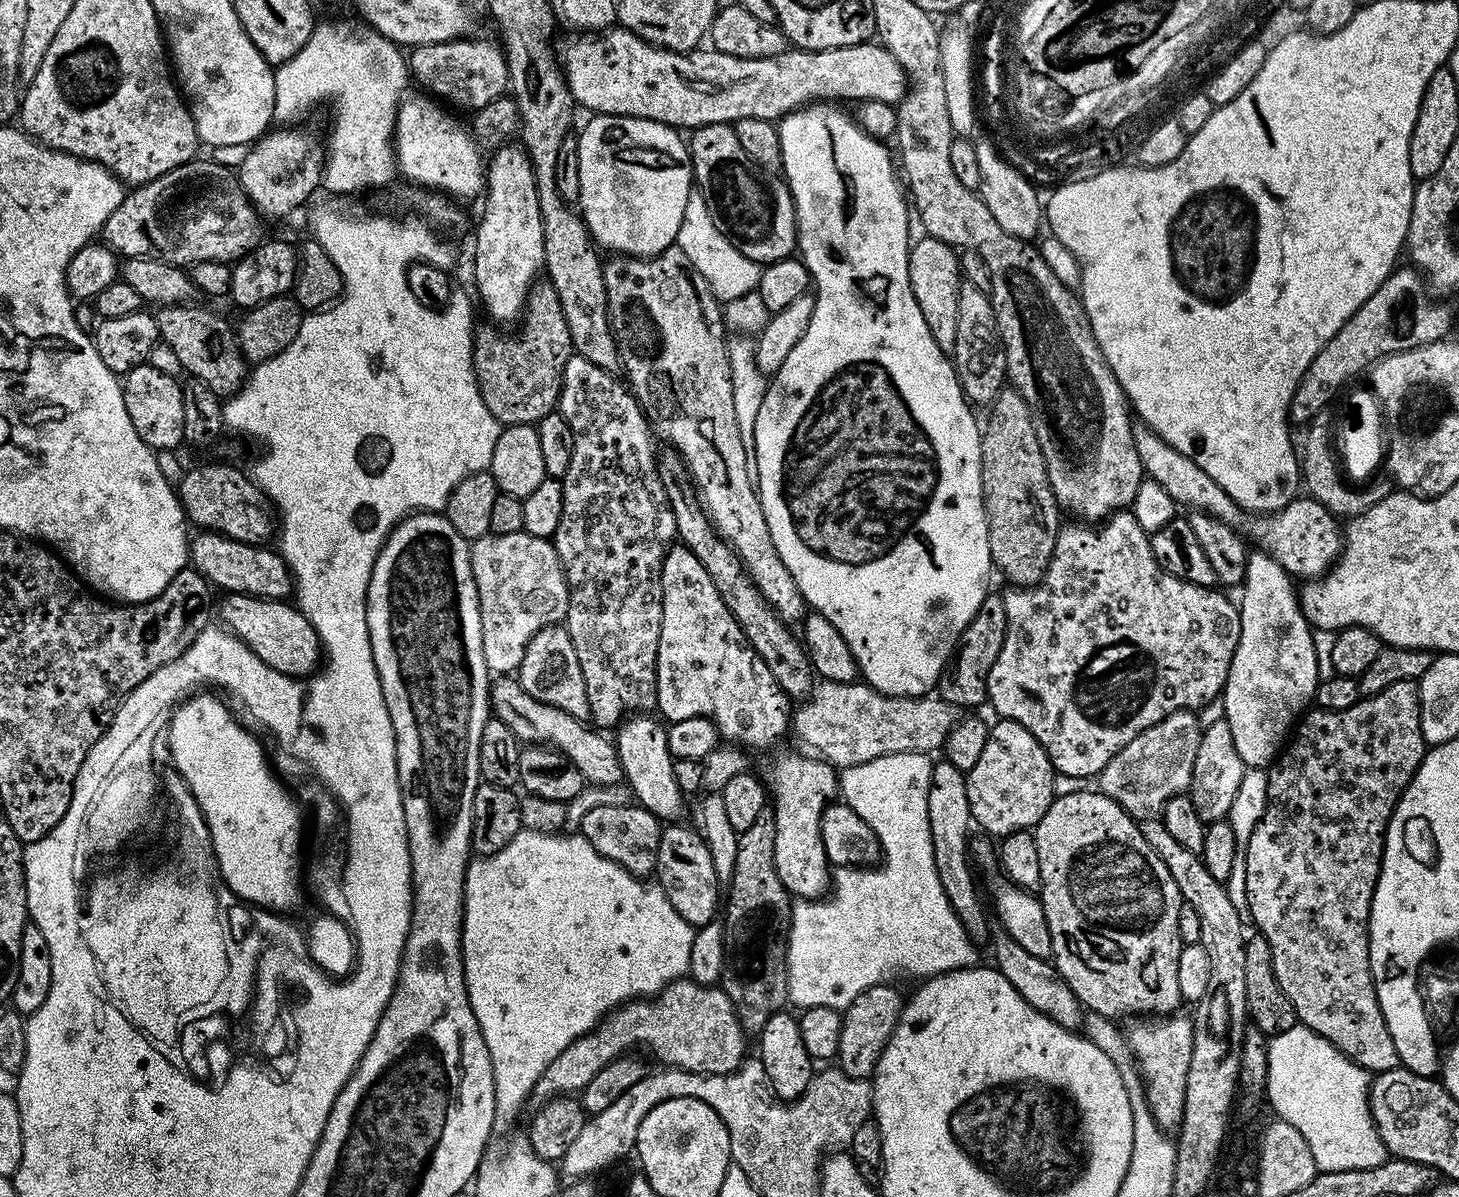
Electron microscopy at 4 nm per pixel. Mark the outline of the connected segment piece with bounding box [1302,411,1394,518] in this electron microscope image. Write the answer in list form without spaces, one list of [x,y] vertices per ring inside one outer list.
[[[1322,411],[1307,425],[1308,437],[1304,440],[1304,448],[1302,444],[1302,484],[1306,492],[1308,488],[1307,495],[1313,500],[1322,502],[1322,506],[1326,506],[1326,510],[1330,510],[1335,517],[1361,516],[1366,514],[1366,510],[1370,510],[1370,506],[1382,502],[1382,498],[1390,495],[1394,490],[1394,485],[1388,478],[1373,479],[1359,486],[1349,483],[1334,455],[1334,424],[1328,415],[1327,411]]]

